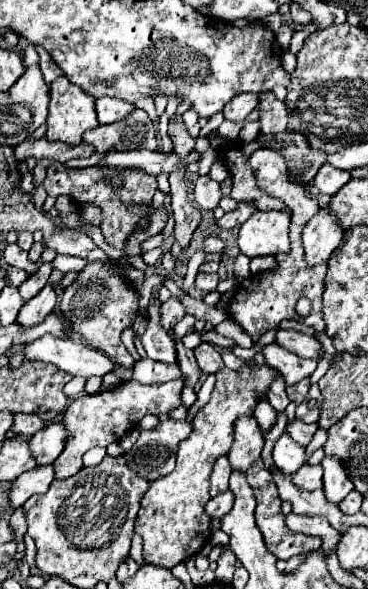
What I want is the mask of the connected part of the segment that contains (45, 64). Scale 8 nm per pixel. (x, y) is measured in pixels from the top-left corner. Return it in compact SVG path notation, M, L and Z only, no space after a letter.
M35 46L39 55L39 65L45 82L50 85L58 77L63 75L63 71L53 62L50 54L42 47Z

